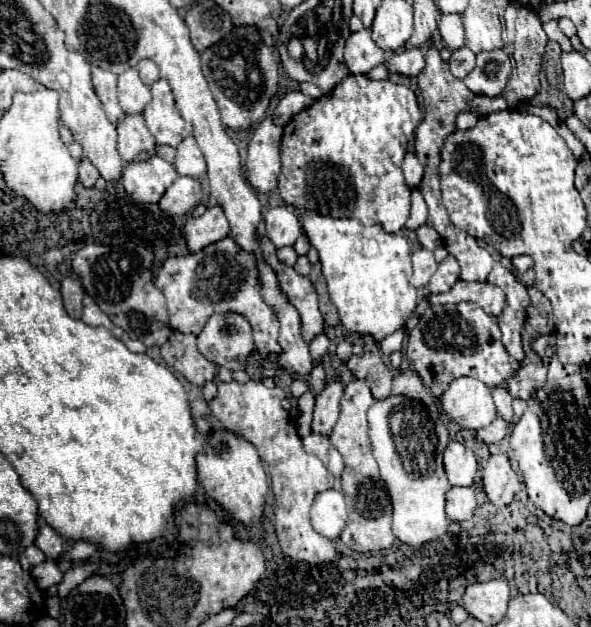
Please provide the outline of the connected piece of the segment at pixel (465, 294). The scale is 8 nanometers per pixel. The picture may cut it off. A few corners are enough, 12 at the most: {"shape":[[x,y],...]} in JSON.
{"shape":[[455,282],[429,302],[475,302],[499,316],[505,294],[489,282]]}

